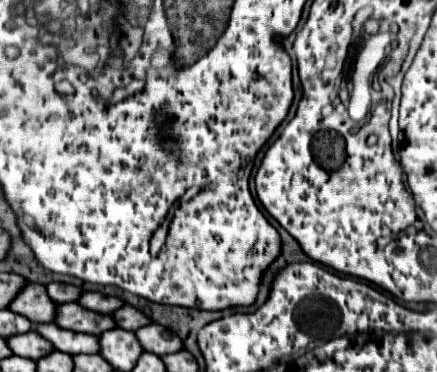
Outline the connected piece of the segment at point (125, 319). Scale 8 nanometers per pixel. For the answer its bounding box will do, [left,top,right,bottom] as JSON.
[114,305,152,329]

